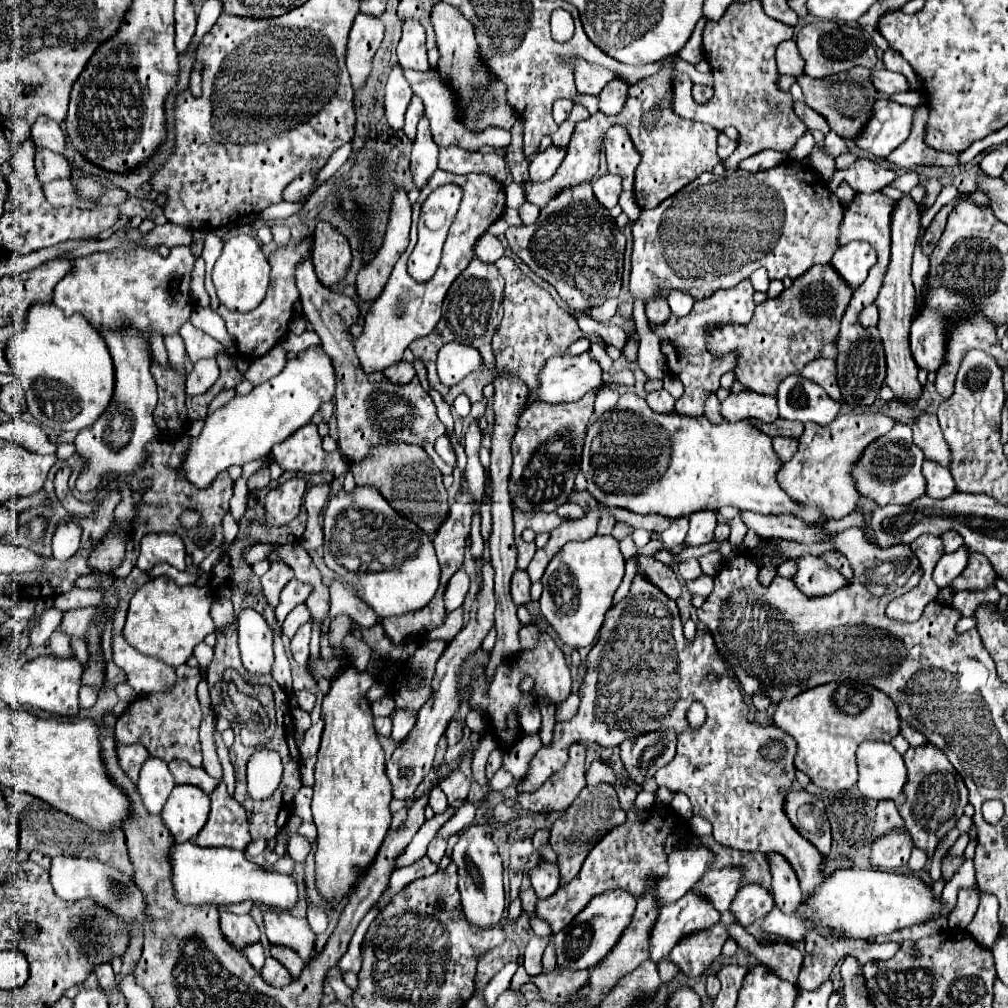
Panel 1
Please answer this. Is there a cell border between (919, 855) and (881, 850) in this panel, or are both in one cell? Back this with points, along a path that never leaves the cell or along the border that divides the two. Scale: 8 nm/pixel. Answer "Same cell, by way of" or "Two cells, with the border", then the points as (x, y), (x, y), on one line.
Two cells, with the border (907, 870), (906, 863), (909, 861), (909, 858), (911, 857), (911, 852), (913, 851), (914, 847)

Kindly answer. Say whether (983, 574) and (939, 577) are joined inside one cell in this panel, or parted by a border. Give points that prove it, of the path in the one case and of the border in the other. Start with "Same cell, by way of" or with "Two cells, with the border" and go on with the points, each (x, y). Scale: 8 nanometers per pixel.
Two cells, with the border (949, 585), (967, 567), (969, 561), (969, 550)

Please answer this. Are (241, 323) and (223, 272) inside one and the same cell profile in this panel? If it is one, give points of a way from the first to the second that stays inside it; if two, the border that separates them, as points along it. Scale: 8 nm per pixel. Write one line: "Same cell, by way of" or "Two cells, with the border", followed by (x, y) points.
Two cells, with the border (225, 245), (212, 271), (212, 281), (218, 299), (229, 310), (240, 313), (254, 310), (263, 301)

